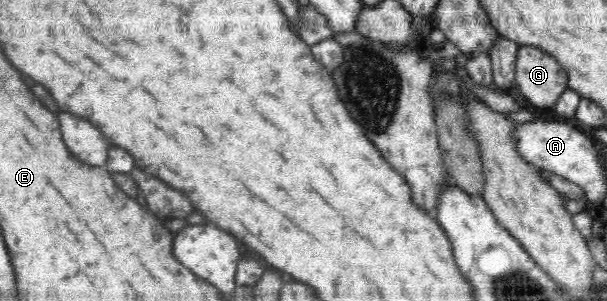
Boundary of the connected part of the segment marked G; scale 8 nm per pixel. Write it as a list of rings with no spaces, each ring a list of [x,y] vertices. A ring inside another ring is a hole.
[[[519,46],[516,55],[515,83],[533,105],[553,106],[569,89],[568,76],[555,57],[534,46]]]

